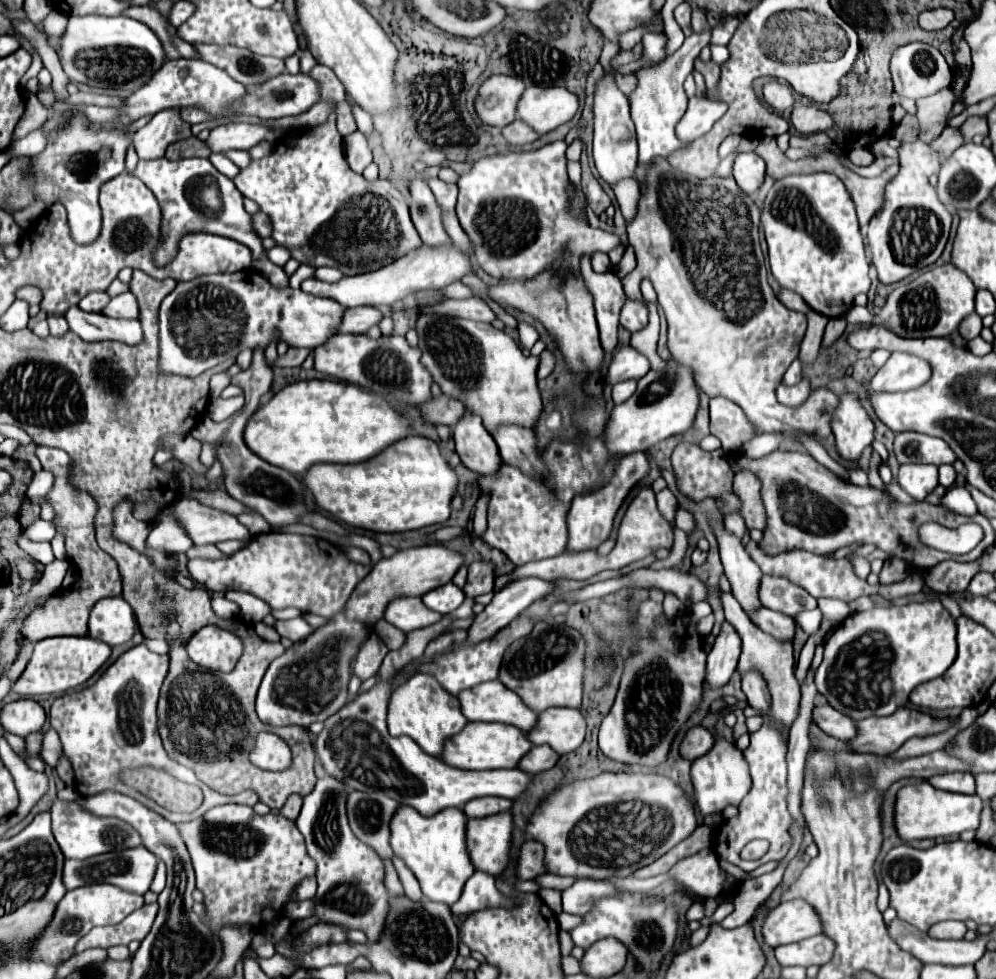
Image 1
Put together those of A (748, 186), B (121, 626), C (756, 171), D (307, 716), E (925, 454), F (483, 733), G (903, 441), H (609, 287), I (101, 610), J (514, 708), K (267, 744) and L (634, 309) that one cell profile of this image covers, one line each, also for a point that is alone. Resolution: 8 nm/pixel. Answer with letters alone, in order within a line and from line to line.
A C
B I
D
E G
F
H
J
K
L

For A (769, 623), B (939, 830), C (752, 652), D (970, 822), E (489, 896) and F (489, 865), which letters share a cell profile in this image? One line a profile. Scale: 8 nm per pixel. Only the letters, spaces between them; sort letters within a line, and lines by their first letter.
A
B D
C
E
F

